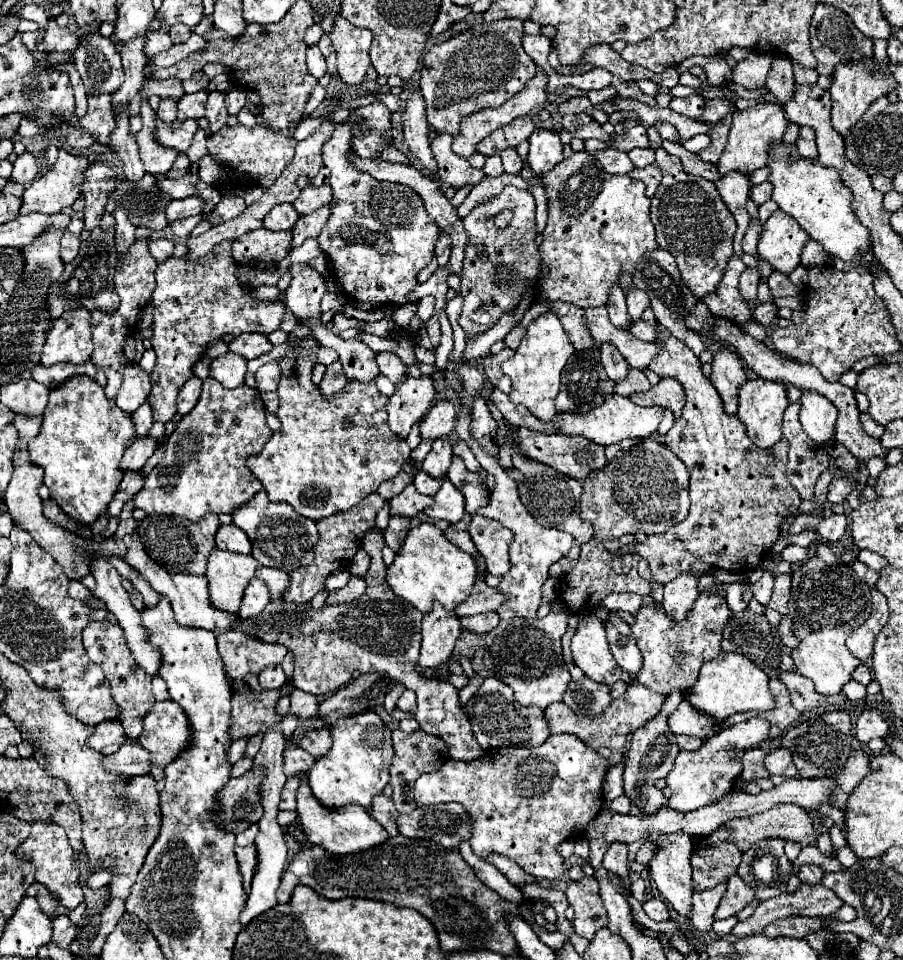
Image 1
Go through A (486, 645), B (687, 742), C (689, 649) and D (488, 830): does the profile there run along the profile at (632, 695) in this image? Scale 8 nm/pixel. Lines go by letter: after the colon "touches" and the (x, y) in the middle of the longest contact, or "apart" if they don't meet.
A: touches (552, 703)
B: apart
C: touches (647, 688)
D: touches (584, 743)

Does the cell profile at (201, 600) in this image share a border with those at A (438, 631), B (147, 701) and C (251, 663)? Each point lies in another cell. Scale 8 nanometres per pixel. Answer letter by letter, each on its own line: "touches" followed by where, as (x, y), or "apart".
A: apart
B: apart
C: touches (225, 632)

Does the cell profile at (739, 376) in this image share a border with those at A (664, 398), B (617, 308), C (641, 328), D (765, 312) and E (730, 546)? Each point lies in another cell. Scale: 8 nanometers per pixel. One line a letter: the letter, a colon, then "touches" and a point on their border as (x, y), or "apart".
A: apart
B: apart
C: apart
D: apart
E: touches (720, 398)

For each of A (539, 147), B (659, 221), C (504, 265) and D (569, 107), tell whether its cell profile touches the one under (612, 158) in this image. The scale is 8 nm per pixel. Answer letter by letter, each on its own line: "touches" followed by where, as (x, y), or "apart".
A: apart
B: apart
C: apart
D: apart

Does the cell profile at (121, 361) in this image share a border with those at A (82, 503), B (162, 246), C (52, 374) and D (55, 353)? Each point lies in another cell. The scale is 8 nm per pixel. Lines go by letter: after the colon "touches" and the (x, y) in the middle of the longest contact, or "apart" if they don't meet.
A: touches (107, 396)
B: touches (151, 253)
C: touches (99, 370)
D: touches (91, 335)

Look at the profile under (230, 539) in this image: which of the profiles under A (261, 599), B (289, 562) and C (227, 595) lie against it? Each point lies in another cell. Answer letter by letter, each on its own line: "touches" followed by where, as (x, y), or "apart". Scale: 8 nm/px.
A: apart
B: touches (246, 534)
C: touches (232, 551)

